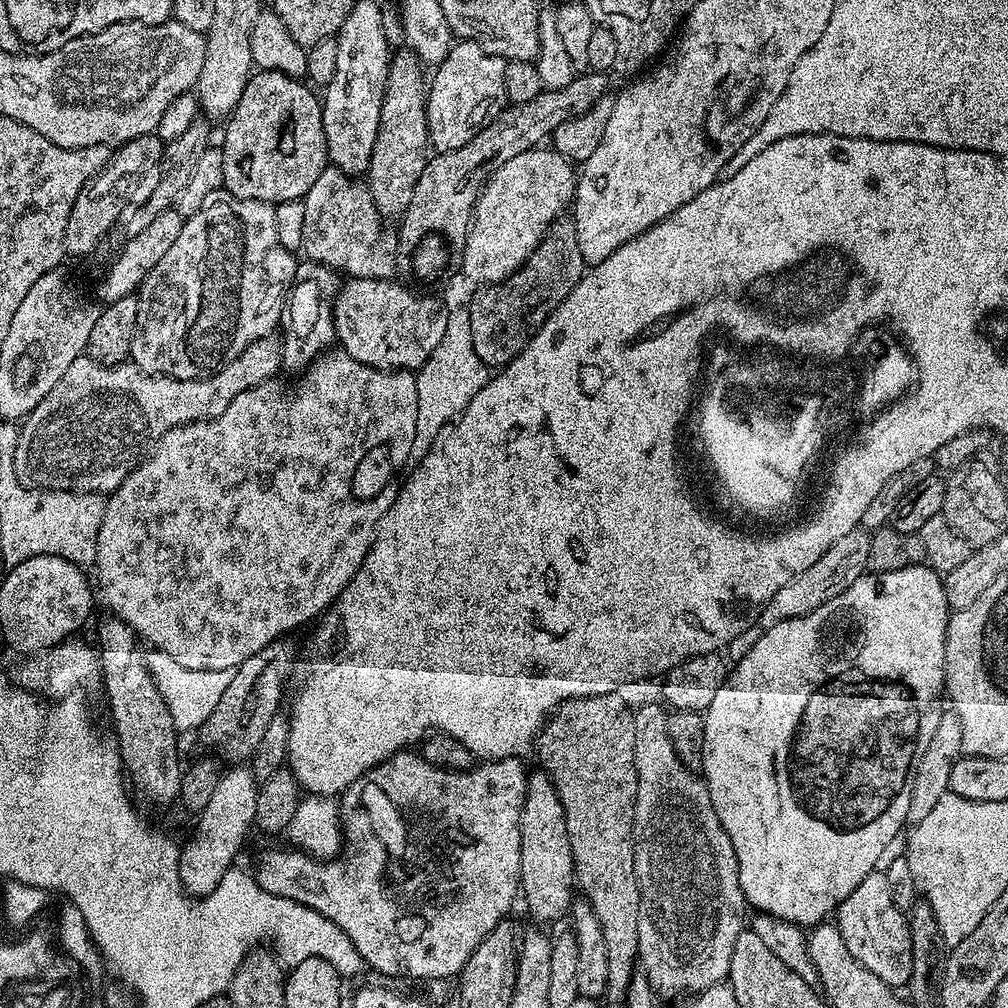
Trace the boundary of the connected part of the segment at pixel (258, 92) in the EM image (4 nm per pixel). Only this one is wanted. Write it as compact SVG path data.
M256 70L249 76L242 90L242 98L238 98L238 106L223 125L223 128L225 127L224 141L222 141L224 188L231 196L243 200L261 200L263 204L275 206L287 200L303 198L310 190L310 186L318 182L325 168L329 167L330 161L320 113L322 100L311 90L313 91L303 79L287 76L281 72Z

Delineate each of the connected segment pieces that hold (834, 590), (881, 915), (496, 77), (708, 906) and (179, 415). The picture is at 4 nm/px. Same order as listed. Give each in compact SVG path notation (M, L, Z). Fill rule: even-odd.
M862 527L856 528L843 538L838 538L838 542L834 542L834 546L830 546L830 550L826 550L826 554L818 558L818 562L814 562L814 566L802 570L802 574L796 575L778 590L772 603L773 610L778 612L776 614L781 619L802 617L812 613L818 606L825 605L842 590L848 589L860 576L865 575L869 567L871 540L871 535Z
M883 871L871 872L858 886L854 886L854 894L850 894L842 901L834 913L834 924L840 929L841 936L849 947L854 958L862 967L876 974L882 982L893 990L900 990L909 983L912 966L911 930L908 928L908 917L898 906L894 906L894 898L890 890L890 882Z
M469 40L453 43L444 61L431 73L426 88L429 145L436 152L449 152L458 150L458 146L466 146L466 142L483 130L485 124L507 104L504 59L486 54L482 46Z
M644 704L634 712L636 718L636 733L634 734L634 766L636 767L636 805L634 806L634 822L632 830L634 833L634 870L638 878L640 887L640 917L638 918L638 957L639 965L642 967L643 975L647 976L648 984L652 987L653 993L660 996L684 996L687 992L703 994L706 989L715 984L721 983L727 977L730 970L730 954L734 954L734 942L738 939L742 931L740 920L736 917L736 912L724 901L724 896L720 893L720 876L716 873L716 856L712 853L712 844L708 841L708 832L704 829L704 824L700 821L700 816L696 813L696 807L708 799L708 790L704 786L704 781L693 769L686 767L674 754L674 746L670 742L668 733L668 712L660 709L656 704Z
M275 335L267 336L261 340L252 340L246 346L246 350L242 350L242 354L238 354L236 360L232 360L229 364L212 373L211 376L204 377L203 380L179 380L173 376L153 376L144 372L141 368L137 368L131 362L123 364L99 364L97 360L93 360L91 356L85 354L74 358L74 362L70 362L66 374L62 374L62 378L58 378L58 382L54 385L54 390L50 390L50 394L46 394L46 398L42 398L42 402L38 402L38 406L34 406L34 410L28 416L25 416L19 425L20 433L18 434L18 442L14 450L14 470L16 477L24 483L26 488L43 488L50 492L99 492L101 494L111 494L116 491L116 487L124 481L136 465L144 459L146 453L155 445L161 436L172 429L182 426L183 424L193 424L195 420L209 420L218 414L222 414L222 410L226 410L226 406L230 406L230 402L234 402L234 398L238 398L238 394L242 394L246 390L250 390L254 386L263 384L266 380L271 380L277 375L276 371L282 368L282 344Z

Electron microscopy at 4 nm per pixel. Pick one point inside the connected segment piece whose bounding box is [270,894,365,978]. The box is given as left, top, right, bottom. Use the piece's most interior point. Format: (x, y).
(304, 933)

